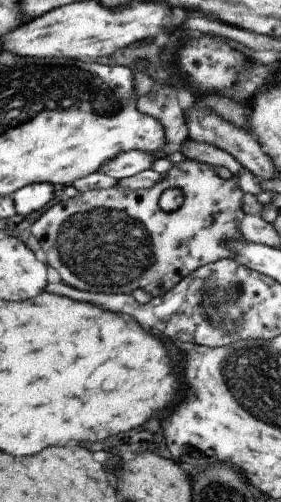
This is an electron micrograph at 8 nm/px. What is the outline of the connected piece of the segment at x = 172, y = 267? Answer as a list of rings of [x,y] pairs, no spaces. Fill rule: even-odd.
[[[186,159],[180,163],[174,163],[170,170],[160,174],[161,179],[147,189],[132,190],[129,188],[121,189],[120,187],[112,187],[102,190],[91,190],[85,193],[80,193],[66,201],[58,202],[54,206],[50,206],[34,224],[30,227],[32,235],[34,235],[40,242],[42,250],[40,256],[43,261],[52,268],[56,268],[58,274],[62,276],[64,282],[68,282],[70,286],[76,286],[80,290],[88,290],[88,292],[106,292],[106,294],[118,294],[118,292],[126,292],[131,294],[134,290],[142,288],[151,293],[154,297],[163,295],[167,290],[176,286],[186,275],[192,274],[197,268],[207,265],[208,263],[216,262],[220,259],[234,259],[237,254],[229,247],[229,243],[244,243],[245,238],[240,230],[239,224],[246,214],[242,211],[242,196],[244,193],[238,185],[238,176],[233,174],[232,178],[222,179],[216,173],[215,166],[201,163],[192,159]],[[165,188],[181,188],[184,193],[184,204],[178,210],[172,212],[164,212],[158,204],[160,195]]]

